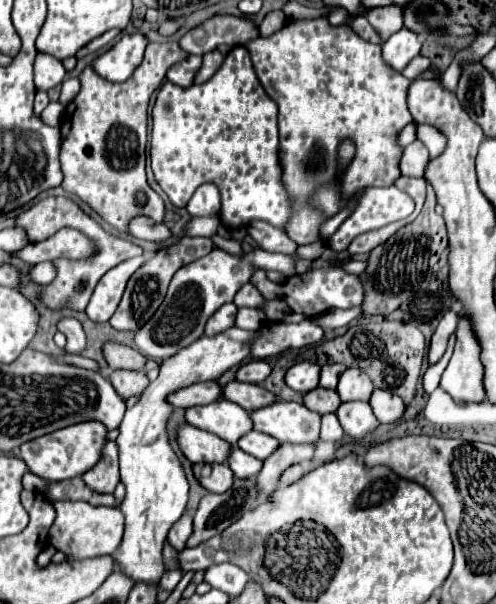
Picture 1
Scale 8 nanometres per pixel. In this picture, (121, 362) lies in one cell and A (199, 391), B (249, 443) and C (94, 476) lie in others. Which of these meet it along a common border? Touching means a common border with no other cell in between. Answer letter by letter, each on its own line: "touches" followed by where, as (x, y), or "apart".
A: apart
B: apart
C: apart

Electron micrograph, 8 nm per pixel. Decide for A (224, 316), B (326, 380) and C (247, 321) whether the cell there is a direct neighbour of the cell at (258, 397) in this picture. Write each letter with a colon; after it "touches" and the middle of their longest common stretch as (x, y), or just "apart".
A: apart
B: apart
C: apart

